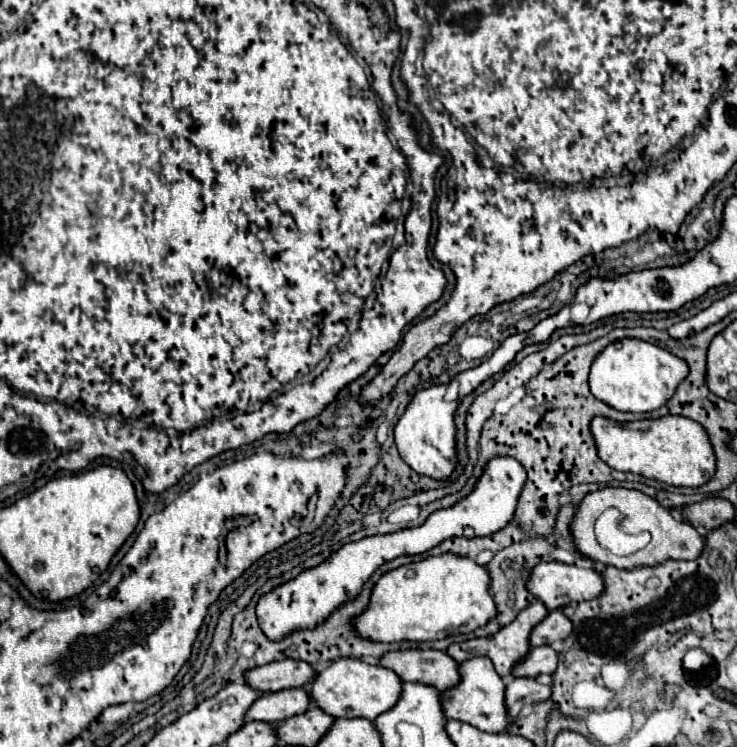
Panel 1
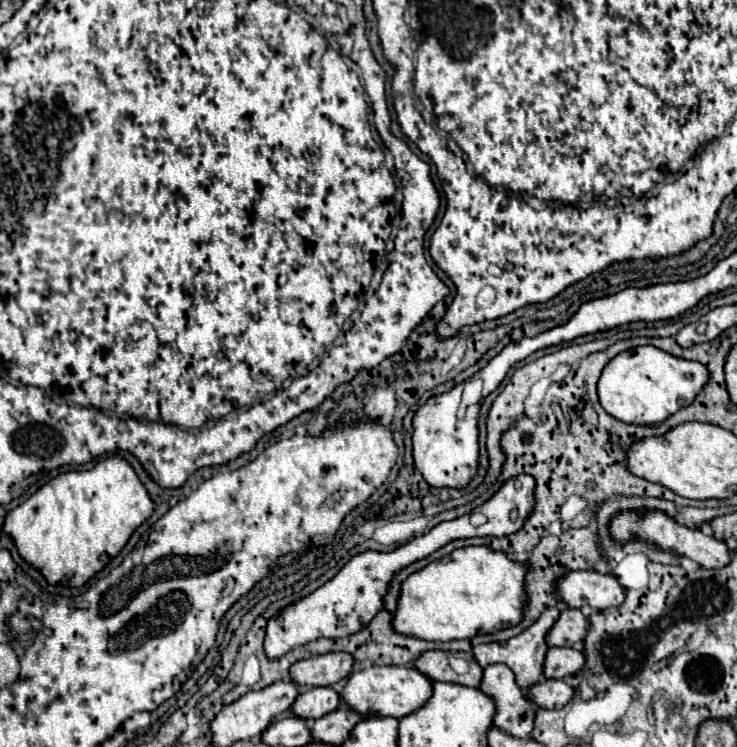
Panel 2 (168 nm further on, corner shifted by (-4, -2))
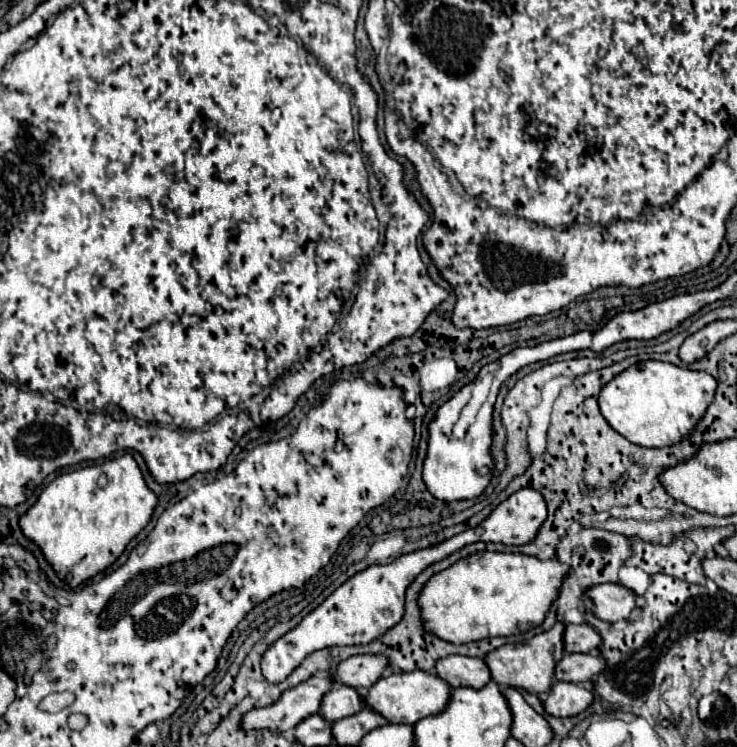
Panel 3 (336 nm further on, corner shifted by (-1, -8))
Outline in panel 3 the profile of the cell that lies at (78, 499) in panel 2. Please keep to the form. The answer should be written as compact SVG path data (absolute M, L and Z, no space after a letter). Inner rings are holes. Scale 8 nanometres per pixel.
M123 454L121 458L107 460L101 466L87 466L87 468L75 470L75 472L57 476L41 492L37 502L19 518L19 528L25 534L25 538L29 538L31 542L35 542L41 548L45 560L53 566L55 574L61 580L65 580L69 576L69 586L77 588L85 580L89 580L95 574L109 568L123 554L123 550L131 542L131 538L135 538L149 524L155 504L157 504L157 496L147 488L137 462L133 460L131 454ZM101 474L107 476L105 488L97 486L97 480Z

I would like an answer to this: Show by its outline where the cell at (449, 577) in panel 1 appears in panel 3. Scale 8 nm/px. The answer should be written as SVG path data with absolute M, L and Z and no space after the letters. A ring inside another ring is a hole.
M475 552L467 558L461 558L453 566L433 574L421 588L417 604L421 608L423 630L453 644L467 644L483 638L527 632L543 622L553 598L557 598L557 590L561 588L563 576L567 572L569 568L557 560L539 560L525 554L505 552Z

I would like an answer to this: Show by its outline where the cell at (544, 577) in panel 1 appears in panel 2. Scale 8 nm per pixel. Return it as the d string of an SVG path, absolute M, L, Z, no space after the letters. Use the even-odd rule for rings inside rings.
M580 570L580 572L570 572L556 584L560 598L572 606L572 608L618 608L624 602L624 588L618 584L618 580L612 574L600 574L596 570Z

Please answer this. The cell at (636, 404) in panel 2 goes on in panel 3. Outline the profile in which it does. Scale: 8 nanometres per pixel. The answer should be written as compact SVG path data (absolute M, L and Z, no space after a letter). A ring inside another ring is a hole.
M647 360L629 366L601 388L599 408L613 430L629 442L649 448L675 444L691 434L713 400L717 382L707 372L679 368L667 362Z

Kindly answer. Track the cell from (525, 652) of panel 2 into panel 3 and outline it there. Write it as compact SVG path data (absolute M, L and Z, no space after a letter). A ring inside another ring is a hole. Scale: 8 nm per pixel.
M555 622L551 630L533 636L525 644L505 644L489 652L483 660L491 670L491 680L499 686L523 688L529 694L543 694L553 684L553 668L563 656L563 622Z

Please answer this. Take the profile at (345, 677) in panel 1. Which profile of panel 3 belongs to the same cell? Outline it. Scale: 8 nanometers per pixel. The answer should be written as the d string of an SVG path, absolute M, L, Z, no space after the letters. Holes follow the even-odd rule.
M423 670L413 672L401 672L379 678L363 696L365 704L381 714L385 720L393 724L415 724L417 720L425 716L439 714L445 708L445 702L449 700L449 684L437 678L435 674L427 674Z

